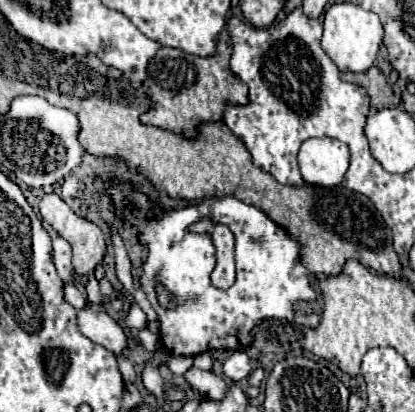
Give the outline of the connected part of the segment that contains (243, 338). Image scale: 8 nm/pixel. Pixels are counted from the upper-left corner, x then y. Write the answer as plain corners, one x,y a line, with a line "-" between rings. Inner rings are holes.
116,182
108,188
108,194
114,202
116,216
138,228
140,238
148,244
148,260
142,264
140,284
160,318
160,342
168,354
248,348
252,344
250,330
264,318
288,320
310,328
318,324
314,312
302,312
302,302
316,300
308,276
292,274
292,268
298,262
300,244
256,206
240,202
234,196
224,196
208,198
182,210
158,212
152,200
146,194
136,192
132,184
-
204,216
210,216
212,222
226,224
236,238
236,282
228,290
214,288
210,282
210,274
216,266
216,248
210,234
188,232
188,226
-
156,282
162,282
174,296
178,296
176,308
164,310
158,304

